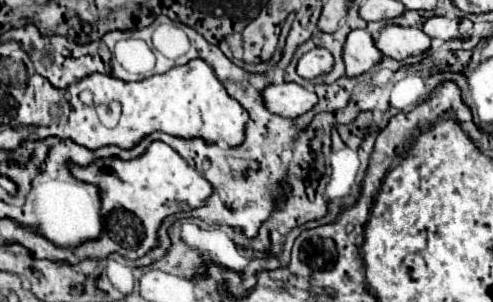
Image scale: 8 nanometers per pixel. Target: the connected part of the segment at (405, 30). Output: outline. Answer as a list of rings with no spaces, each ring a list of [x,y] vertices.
[[[388,24],[380,30],[380,34],[374,38],[376,48],[394,60],[408,58],[412,54],[422,54],[430,48],[430,38],[422,32],[422,28],[414,26],[398,26]]]

